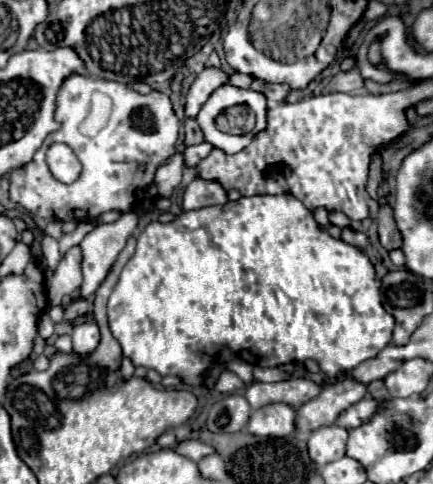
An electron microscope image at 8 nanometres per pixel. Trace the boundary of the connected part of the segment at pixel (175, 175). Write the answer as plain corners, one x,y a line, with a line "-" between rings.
175,151
167,163
157,167
155,183
157,183
157,197
171,197
173,189
181,183
183,173
183,153

